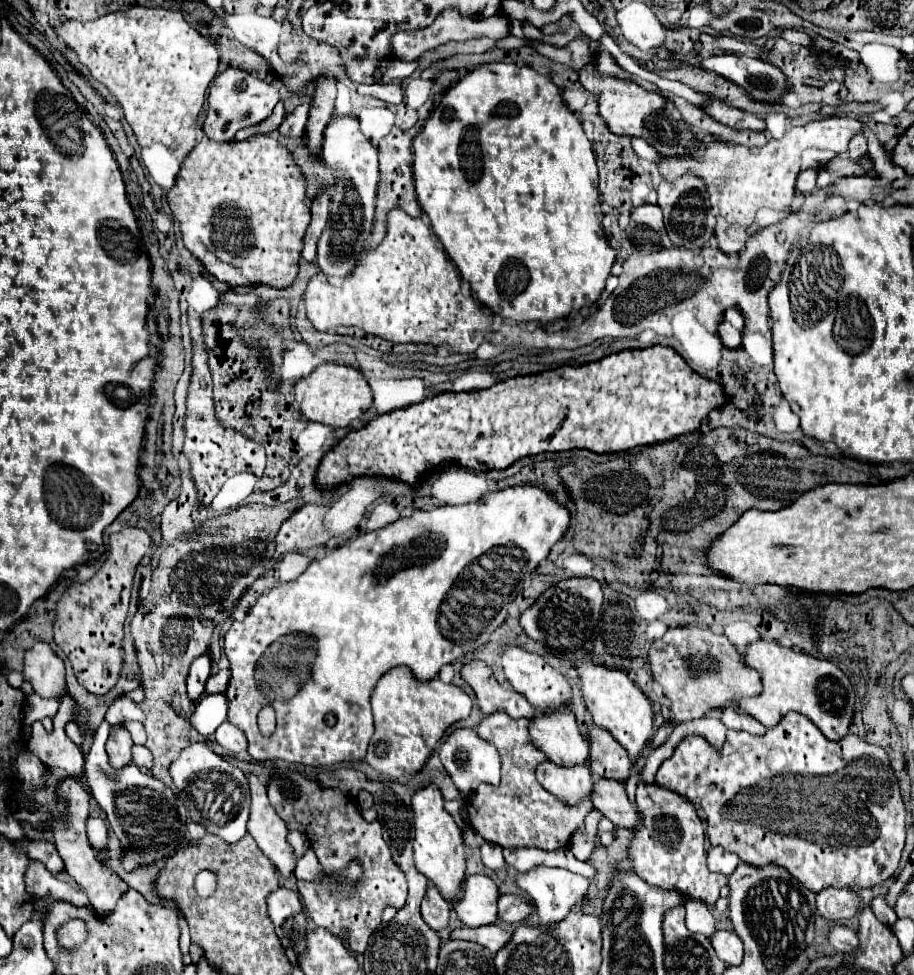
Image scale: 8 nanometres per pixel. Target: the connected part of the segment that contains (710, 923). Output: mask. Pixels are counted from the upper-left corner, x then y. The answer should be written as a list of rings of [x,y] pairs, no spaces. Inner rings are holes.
[[[687,900],[685,910],[687,910],[687,928],[691,932],[701,932],[707,938],[715,934],[715,918],[707,908],[707,904],[699,900]]]

